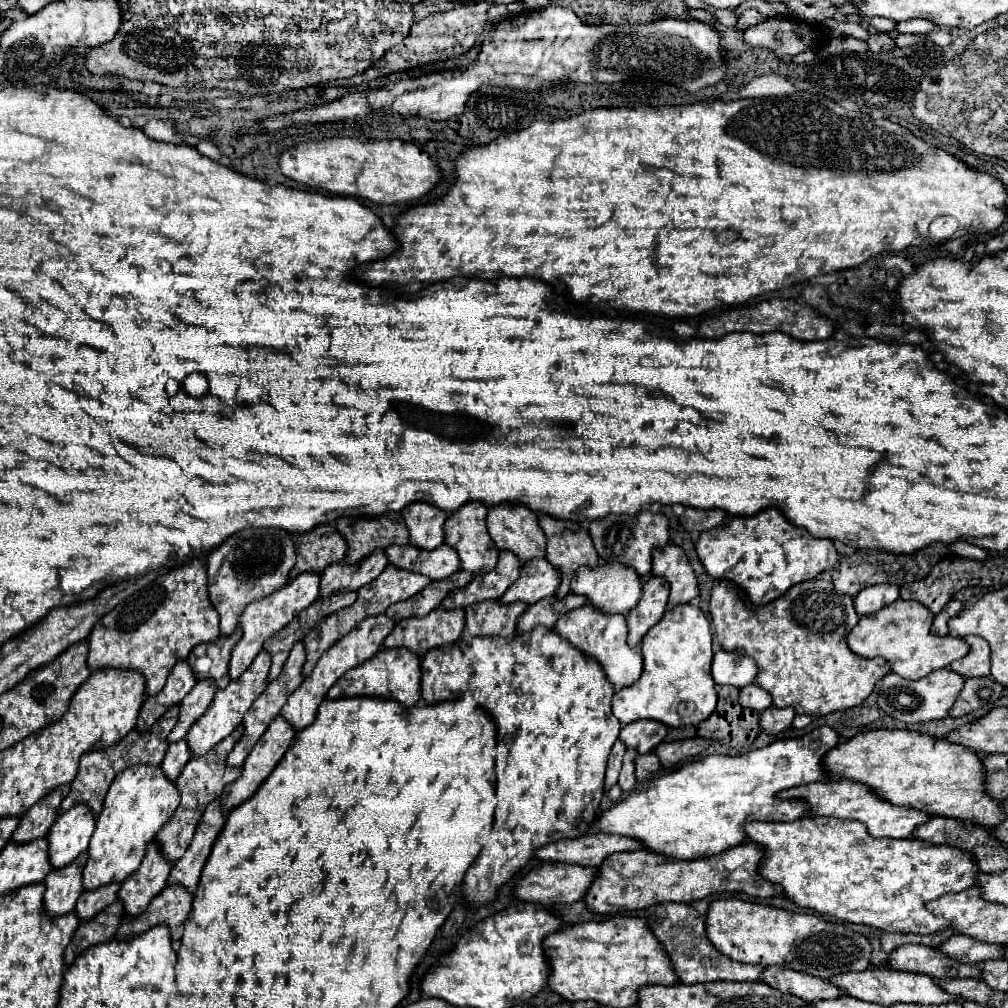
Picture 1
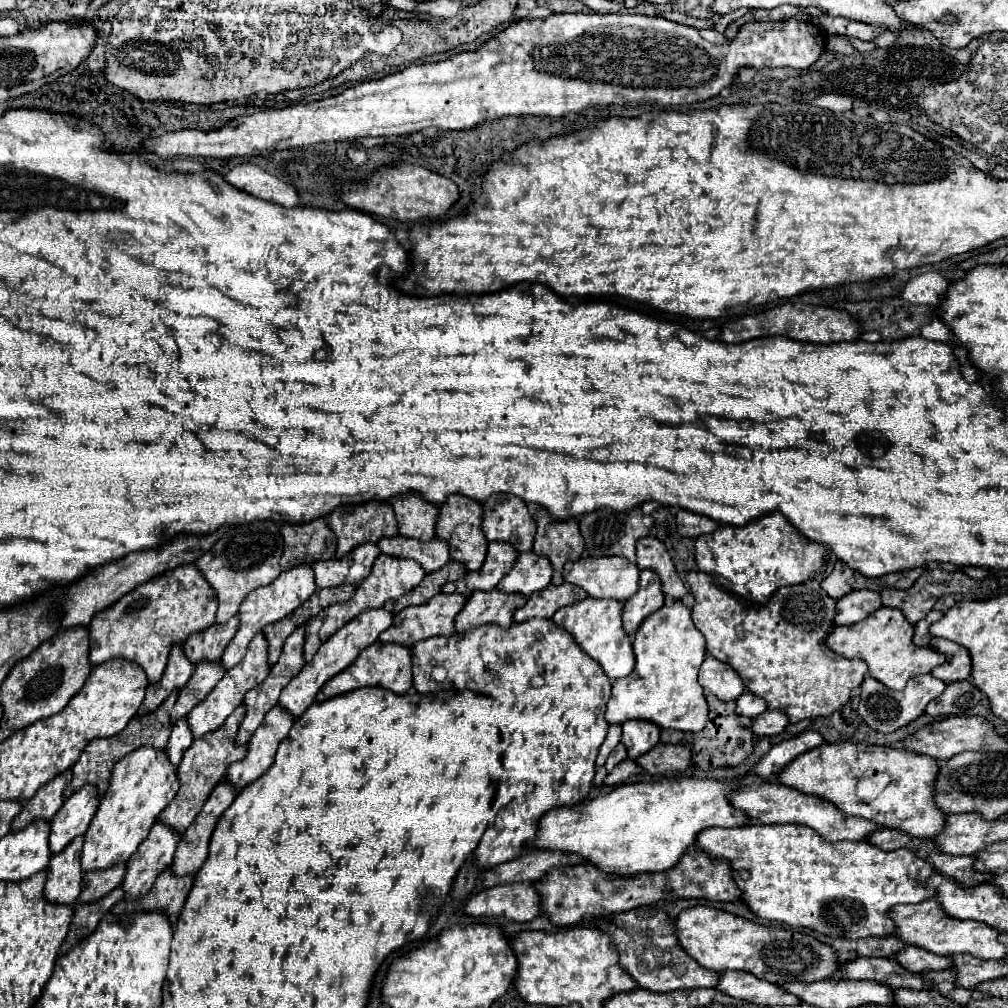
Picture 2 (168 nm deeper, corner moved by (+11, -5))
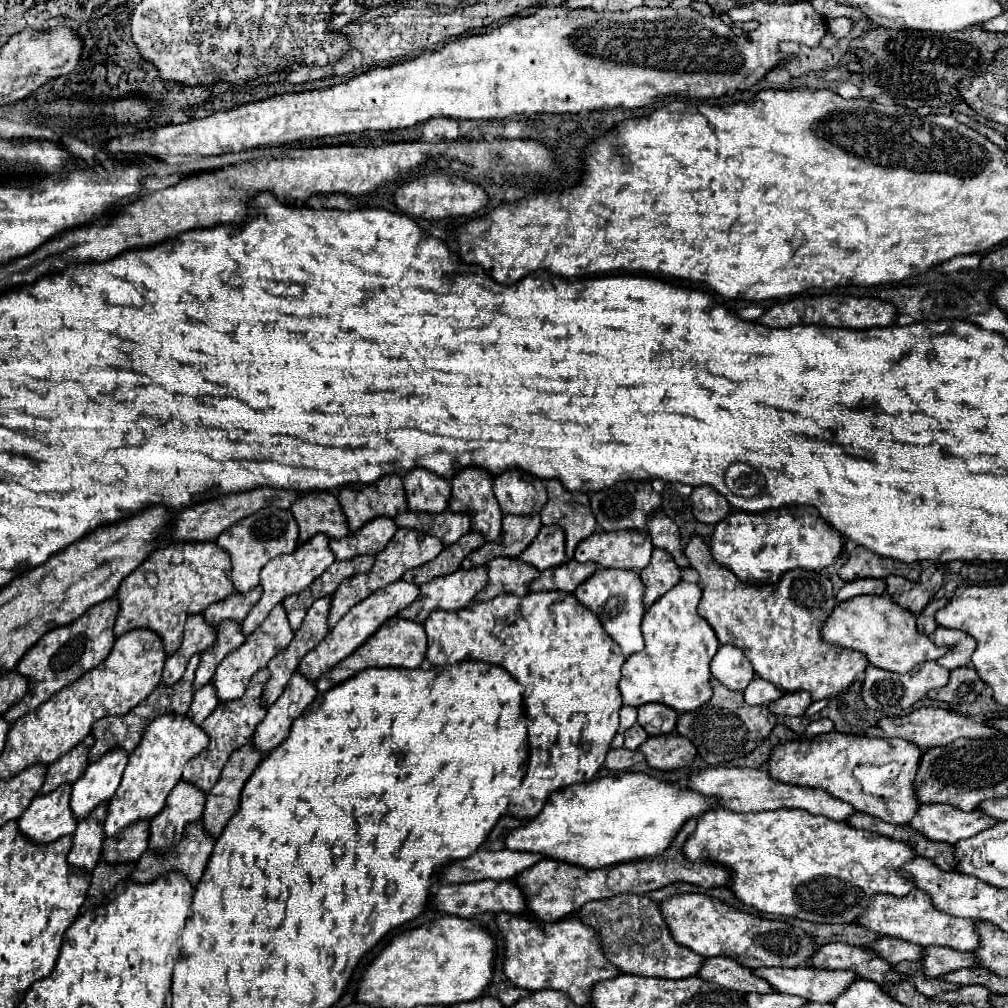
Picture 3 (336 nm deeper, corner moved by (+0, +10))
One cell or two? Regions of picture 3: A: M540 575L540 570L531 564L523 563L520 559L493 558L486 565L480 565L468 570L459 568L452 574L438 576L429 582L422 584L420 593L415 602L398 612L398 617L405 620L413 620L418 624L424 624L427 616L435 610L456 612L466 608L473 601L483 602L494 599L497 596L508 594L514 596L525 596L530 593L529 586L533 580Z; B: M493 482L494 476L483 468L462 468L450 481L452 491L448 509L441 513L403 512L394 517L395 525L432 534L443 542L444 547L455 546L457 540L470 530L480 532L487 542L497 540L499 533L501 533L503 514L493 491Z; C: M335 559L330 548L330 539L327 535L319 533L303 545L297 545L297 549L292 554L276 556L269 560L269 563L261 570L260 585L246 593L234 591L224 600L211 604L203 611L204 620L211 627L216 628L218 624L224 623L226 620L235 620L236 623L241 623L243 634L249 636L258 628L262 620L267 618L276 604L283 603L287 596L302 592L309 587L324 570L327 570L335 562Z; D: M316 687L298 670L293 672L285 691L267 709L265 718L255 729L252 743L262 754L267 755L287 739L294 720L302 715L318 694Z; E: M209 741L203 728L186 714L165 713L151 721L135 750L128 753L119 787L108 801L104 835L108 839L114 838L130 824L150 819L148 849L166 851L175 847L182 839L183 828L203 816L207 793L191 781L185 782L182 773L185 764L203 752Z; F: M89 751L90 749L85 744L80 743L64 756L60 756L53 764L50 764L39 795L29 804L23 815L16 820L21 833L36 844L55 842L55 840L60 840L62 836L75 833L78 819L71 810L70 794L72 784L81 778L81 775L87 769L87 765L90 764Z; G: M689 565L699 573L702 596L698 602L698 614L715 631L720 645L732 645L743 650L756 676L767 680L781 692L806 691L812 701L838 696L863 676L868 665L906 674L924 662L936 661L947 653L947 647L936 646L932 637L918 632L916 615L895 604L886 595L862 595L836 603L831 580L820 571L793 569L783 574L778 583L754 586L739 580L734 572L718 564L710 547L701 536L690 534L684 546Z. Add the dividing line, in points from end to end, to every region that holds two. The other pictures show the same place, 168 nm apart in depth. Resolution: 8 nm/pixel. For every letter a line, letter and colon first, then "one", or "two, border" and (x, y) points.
A: two, border (486, 565), (487, 581), (474, 595), (474, 600)
B: two, border (447, 509), (466, 513), (470, 519), (471, 529)
C: two, border (260, 584), (262, 587), (260, 598), (250, 608), (241, 623)
D: one
E: two, border (182, 779), (169, 792), (161, 810), (150, 819)
F: two, border (71, 785), (63, 783), (52, 791), (39, 795)
G: two, border (836, 603), (820, 627), (819, 635), (828, 643), (859, 651), (868, 664)

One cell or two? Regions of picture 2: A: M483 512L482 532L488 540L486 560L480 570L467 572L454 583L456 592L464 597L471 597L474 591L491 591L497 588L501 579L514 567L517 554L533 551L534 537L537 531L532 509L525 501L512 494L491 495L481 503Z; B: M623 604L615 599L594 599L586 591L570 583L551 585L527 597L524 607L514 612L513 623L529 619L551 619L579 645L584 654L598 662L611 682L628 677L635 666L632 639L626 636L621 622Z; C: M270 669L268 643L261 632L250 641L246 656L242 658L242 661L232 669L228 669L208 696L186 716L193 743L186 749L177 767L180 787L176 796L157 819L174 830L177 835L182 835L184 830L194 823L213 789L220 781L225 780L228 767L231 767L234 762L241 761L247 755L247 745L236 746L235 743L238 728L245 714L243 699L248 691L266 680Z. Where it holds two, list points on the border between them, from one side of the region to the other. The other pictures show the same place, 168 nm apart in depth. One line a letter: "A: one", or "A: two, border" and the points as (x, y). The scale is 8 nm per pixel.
A: two, border (489, 542), (494, 540), (506, 541), (517, 553)
B: two, border (588, 596), (577, 602), (562, 606), (551, 617), (552, 619)
C: two, border (242, 704), (218, 728), (207, 732), (199, 738), (193, 739)

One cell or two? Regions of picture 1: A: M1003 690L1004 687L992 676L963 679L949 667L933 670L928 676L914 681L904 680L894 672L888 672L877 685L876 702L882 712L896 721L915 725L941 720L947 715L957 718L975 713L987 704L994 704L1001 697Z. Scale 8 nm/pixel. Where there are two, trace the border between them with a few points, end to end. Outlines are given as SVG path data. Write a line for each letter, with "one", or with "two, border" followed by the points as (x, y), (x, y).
A: two, border (964, 679), (962, 687), (948, 709), (948, 714)

